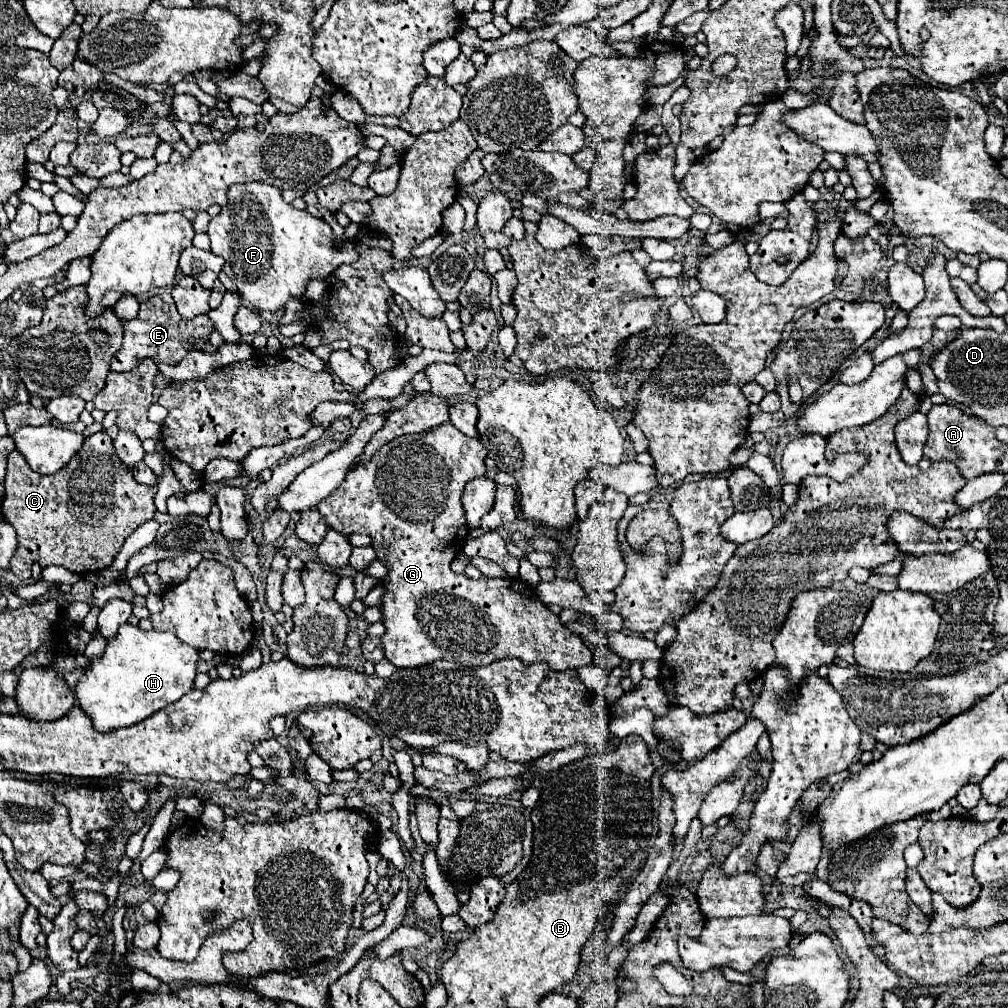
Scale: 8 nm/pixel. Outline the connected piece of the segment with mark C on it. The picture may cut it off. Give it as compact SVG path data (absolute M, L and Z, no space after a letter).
M106 431L94 433L86 439L84 449L80 455L68 463L68 467L62 467L54 475L40 475L32 471L20 455L20 451L12 451L8 455L8 469L6 469L6 497L2 501L2 515L4 519L16 529L18 533L18 549L10 559L10 569L20 579L30 579L30 567L34 561L38 561L42 567L46 565L60 565L76 575L80 573L98 573L104 567L108 567L114 557L118 555L120 547L124 545L126 537L144 521L152 519L156 515L154 505L156 487L154 485L140 485L132 477L132 469L120 463L114 443Z

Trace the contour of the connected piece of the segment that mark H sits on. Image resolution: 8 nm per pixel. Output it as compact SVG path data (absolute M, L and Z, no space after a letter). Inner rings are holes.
M130 623L118 629L118 635L106 643L100 659L90 661L90 671L76 685L78 705L92 717L98 731L112 731L138 723L168 703L178 701L192 689L200 653L176 639L176 635L156 629L142 631Z

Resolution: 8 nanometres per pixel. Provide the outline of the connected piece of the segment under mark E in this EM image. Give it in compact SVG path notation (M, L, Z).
M160 293L142 301L138 315L134 319L126 319L122 325L124 343L112 359L112 371L130 371L144 357L152 357L156 363L178 363L188 351L202 349L214 329L208 315L198 315L196 319L180 317L170 293Z

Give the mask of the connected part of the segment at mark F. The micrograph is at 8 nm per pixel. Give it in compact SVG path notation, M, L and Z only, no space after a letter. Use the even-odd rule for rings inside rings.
M244 183L236 185L228 193L230 203L222 207L222 213L214 217L208 225L208 237L212 241L212 253L224 257L224 273L236 283L242 305L248 305L256 311L282 311L292 297L302 297L310 279L328 279L340 265L354 263L358 259L358 249L354 241L342 239L342 243L334 241L332 227L318 217L312 217L308 211L294 209L284 203L278 187L270 187L264 183Z

